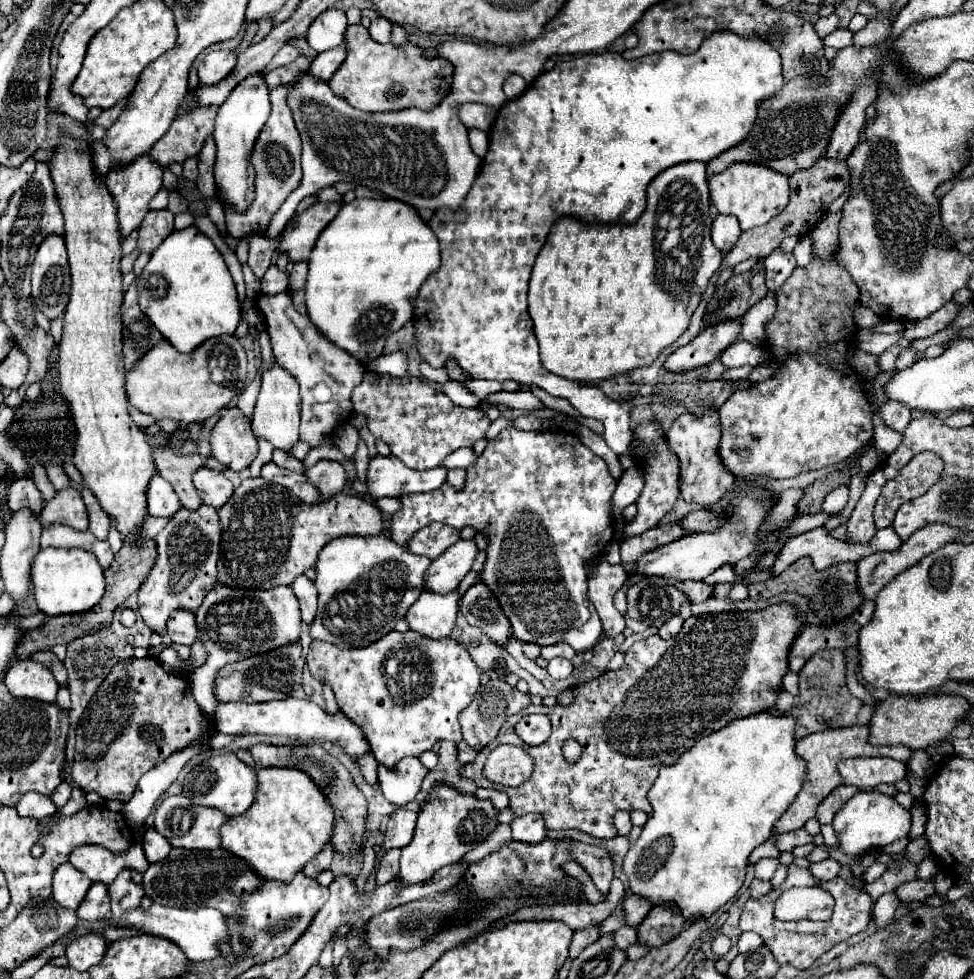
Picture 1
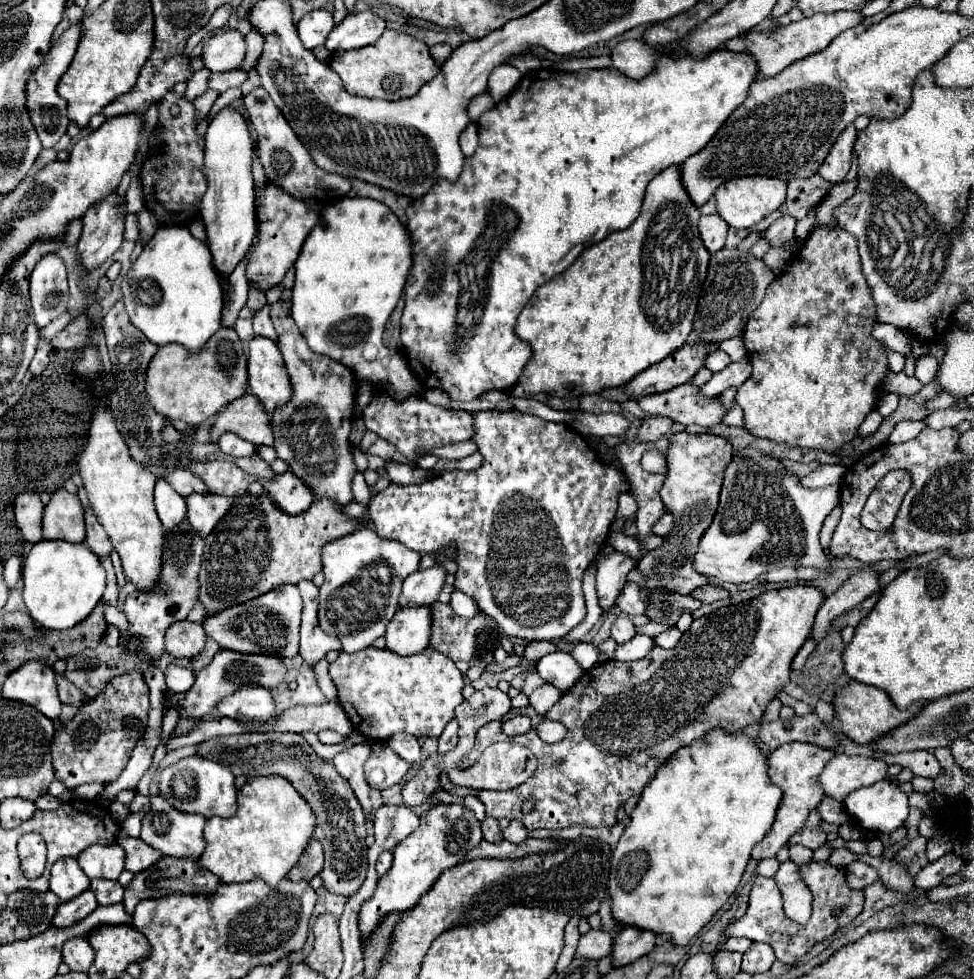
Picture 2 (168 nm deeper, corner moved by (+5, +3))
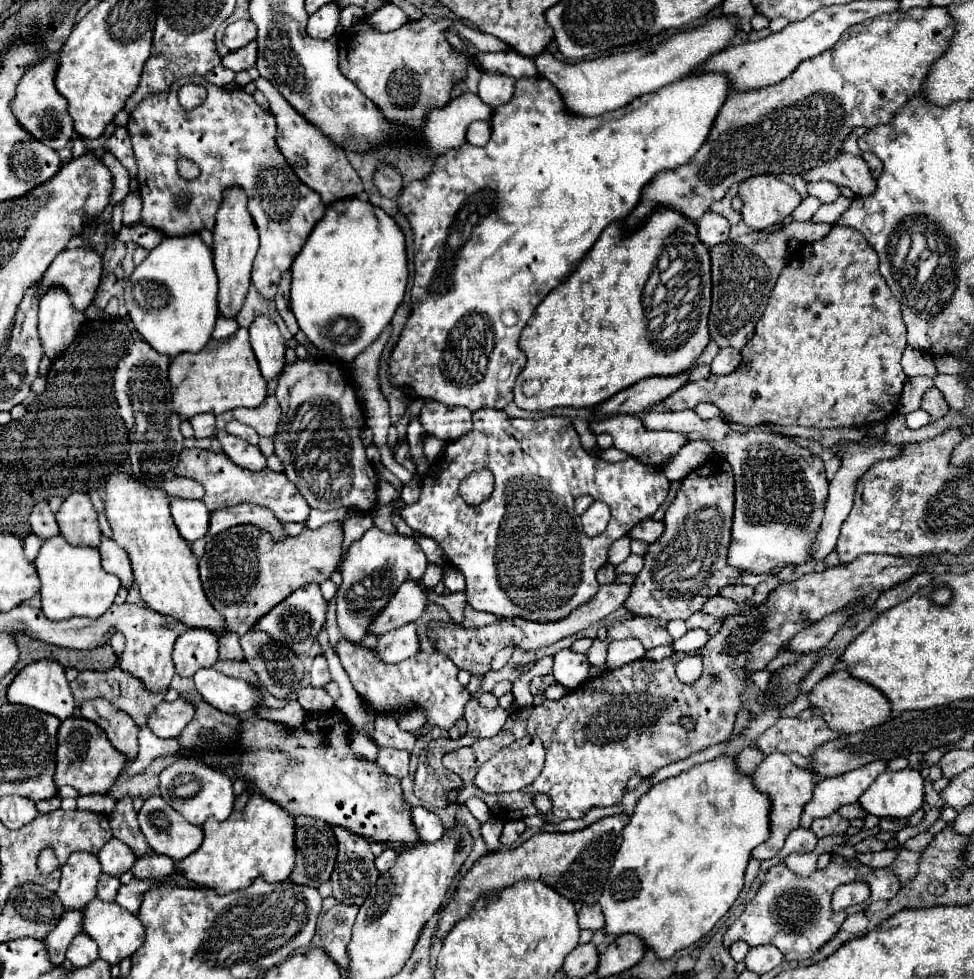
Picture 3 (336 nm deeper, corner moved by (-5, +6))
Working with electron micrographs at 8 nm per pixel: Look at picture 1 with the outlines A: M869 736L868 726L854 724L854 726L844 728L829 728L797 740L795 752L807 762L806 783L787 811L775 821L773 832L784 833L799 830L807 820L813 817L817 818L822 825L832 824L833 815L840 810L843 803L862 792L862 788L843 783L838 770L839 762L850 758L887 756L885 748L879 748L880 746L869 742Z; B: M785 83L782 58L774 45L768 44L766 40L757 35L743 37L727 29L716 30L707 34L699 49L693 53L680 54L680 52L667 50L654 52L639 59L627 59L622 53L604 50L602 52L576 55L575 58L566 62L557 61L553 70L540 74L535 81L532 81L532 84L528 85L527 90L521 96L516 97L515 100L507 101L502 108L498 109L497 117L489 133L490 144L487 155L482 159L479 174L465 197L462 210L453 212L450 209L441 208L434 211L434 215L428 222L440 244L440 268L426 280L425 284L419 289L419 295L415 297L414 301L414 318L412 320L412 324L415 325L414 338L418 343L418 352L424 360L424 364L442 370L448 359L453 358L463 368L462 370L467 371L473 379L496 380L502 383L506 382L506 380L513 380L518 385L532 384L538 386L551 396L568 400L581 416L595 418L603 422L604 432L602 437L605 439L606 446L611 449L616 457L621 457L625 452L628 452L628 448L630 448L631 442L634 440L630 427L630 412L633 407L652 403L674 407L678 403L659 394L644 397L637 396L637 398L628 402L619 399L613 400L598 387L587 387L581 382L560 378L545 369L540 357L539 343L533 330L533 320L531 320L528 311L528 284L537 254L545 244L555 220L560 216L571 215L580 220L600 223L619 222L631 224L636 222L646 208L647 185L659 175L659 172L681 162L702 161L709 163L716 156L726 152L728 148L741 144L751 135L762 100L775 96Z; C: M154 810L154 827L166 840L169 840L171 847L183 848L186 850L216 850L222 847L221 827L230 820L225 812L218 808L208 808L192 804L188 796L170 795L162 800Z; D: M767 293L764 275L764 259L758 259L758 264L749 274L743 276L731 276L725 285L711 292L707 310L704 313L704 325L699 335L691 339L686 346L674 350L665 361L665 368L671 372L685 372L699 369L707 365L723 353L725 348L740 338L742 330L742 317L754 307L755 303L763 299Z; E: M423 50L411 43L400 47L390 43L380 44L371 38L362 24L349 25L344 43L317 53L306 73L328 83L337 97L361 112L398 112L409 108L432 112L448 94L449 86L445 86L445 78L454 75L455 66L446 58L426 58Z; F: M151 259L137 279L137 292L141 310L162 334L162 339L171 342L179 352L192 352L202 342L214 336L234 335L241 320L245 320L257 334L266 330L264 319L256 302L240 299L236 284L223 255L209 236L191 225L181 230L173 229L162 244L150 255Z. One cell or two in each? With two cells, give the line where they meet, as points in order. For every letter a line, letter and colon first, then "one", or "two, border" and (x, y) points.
A: two, border (843, 783), (837, 785), (818, 804), (814, 816)
B: one
C: one
D: two, border (741, 319), (723, 319), (720, 322), (703, 327)
E: two, border (344, 43), (344, 58), (328, 80), (328, 83)
F: one

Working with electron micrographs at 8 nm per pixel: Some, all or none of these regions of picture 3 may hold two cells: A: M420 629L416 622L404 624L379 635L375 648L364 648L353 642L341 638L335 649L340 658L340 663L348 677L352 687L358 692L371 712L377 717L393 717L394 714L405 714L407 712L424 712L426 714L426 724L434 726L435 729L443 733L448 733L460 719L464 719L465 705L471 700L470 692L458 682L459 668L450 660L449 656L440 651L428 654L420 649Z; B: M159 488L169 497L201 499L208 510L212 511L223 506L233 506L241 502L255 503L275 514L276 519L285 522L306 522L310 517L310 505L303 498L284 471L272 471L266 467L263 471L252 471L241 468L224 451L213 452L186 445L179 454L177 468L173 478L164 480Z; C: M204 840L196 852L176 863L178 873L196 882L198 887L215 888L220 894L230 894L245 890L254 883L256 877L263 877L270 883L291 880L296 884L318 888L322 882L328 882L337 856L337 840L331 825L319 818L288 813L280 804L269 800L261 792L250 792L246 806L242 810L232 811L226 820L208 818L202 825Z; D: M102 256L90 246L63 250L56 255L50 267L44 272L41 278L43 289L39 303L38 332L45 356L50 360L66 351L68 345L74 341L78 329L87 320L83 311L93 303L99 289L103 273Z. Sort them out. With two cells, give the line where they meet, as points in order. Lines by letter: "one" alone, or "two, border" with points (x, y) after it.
A: two, border (375, 648), (378, 656), (386, 662), (397, 662), (418, 653), (420, 650)
B: two, border (175, 475), (194, 478), (203, 487), (204, 494), (200, 498)
C: two, border (295, 815), (295, 865), (289, 873), (289, 878)
D: two, border (43, 293), (51, 284), (61, 285), (70, 294), (73, 305), (82, 311)

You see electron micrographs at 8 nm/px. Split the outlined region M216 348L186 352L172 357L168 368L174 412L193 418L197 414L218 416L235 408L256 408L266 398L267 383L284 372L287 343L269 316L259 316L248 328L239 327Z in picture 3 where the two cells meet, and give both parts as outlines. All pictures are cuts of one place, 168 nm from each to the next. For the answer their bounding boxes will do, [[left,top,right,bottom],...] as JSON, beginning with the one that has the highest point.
[[247,316,287,383],[168,327,267,418]]

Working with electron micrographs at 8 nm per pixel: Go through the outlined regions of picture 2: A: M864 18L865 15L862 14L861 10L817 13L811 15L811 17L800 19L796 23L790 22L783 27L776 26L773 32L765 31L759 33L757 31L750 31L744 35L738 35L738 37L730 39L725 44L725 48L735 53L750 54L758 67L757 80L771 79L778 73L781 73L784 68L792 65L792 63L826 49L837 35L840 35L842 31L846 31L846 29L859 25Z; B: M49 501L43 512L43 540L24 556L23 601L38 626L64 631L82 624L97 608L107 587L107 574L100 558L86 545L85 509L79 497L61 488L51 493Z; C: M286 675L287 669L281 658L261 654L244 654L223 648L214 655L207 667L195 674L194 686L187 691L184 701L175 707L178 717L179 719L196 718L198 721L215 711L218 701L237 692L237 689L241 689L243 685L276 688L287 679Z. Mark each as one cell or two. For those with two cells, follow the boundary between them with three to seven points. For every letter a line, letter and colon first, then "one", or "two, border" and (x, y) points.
A: one
B: two, border (43, 539), (60, 539), (74, 543), (84, 542)
C: one

